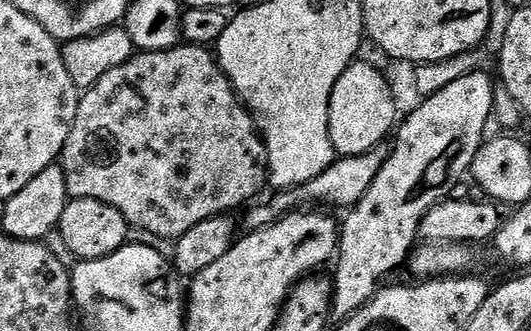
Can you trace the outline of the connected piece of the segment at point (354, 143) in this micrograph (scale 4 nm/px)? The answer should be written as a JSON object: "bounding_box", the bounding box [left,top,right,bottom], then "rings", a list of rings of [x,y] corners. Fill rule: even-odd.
{"bounding_box":[328,62,398,157],"rings":[[[354,62],[346,70],[346,74],[342,74],[342,78],[338,78],[338,82],[334,86],[334,94],[330,98],[330,114],[328,115],[328,125],[330,126],[330,142],[334,146],[337,157],[341,156],[357,156],[358,154],[366,154],[367,152],[373,152],[375,148],[381,147],[385,143],[384,139],[393,135],[394,129],[398,124],[398,116],[396,120],[396,96],[392,93],[392,88],[388,85],[389,77],[375,69],[374,67],[359,62]]]}

